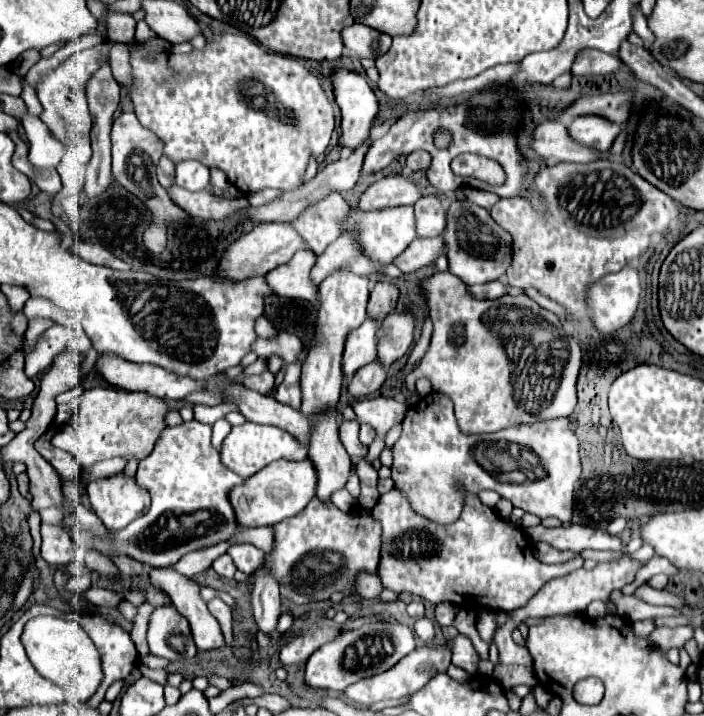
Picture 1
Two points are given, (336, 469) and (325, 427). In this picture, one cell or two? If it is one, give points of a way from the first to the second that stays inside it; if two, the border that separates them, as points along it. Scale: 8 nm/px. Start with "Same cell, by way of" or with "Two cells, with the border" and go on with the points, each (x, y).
Same cell, by way of (339, 464)

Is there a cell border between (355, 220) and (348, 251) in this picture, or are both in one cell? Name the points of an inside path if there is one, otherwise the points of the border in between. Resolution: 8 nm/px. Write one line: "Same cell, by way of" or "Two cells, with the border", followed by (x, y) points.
Two cells, with the border (341, 234), (346, 234), (347, 232), (352, 233), (353, 238), (361, 247), (361, 252), (375, 264), (381, 264), (381, 266), (384, 266), (393, 263)

